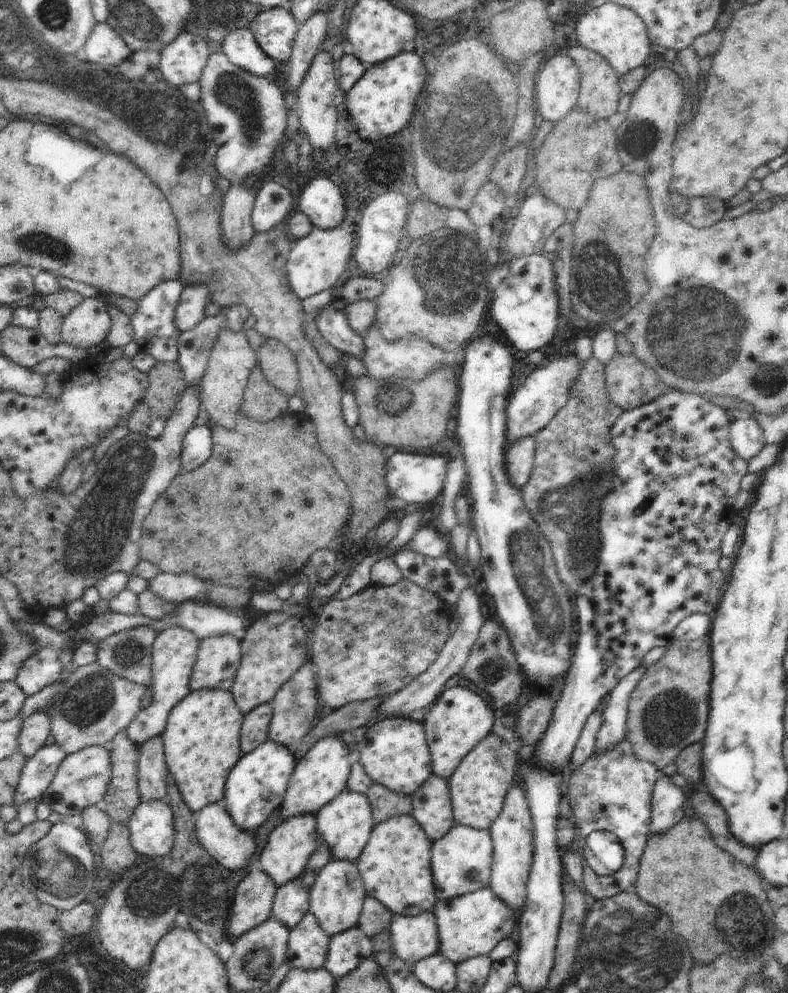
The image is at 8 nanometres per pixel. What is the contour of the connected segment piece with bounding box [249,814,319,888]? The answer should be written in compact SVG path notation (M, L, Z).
M313 814L298 815L280 823L270 833L259 859L249 866L249 871L264 871L277 888L291 880L301 878L312 853L319 845L318 835L316 819Z

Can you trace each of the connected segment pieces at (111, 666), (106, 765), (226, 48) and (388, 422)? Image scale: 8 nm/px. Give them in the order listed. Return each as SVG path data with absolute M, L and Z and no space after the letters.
M134 627L113 634L100 642L97 642L97 663L133 683L140 683L146 687L145 695L142 697L140 708L144 710L152 700L152 673L151 673L151 650L157 632L152 627Z
M90 745L72 754L60 763L52 784L44 793L43 802L60 815L76 816L89 806L100 805L111 781L113 764L106 746Z
M248 27L228 34L220 44L220 50L230 62L252 74L259 77L274 74L274 59L260 48L254 33Z
M452 368L438 369L421 381L396 376L375 379L367 374L352 380L352 390L359 408L358 424L365 429L367 441L394 448L426 448L436 444L446 434L450 410L458 394Z

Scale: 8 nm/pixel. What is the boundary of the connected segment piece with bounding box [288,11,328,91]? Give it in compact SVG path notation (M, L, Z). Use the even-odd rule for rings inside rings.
M316 11L302 26L297 30L293 47L291 50L290 61L290 84L292 90L298 90L304 75L308 72L312 61L318 51L322 40L328 34L328 18L322 11Z

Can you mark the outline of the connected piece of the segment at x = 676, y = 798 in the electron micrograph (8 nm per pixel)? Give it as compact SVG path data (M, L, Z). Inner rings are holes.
M660 775L651 798L650 837L666 834L684 818L684 805L688 797L689 789L677 787L670 777Z

